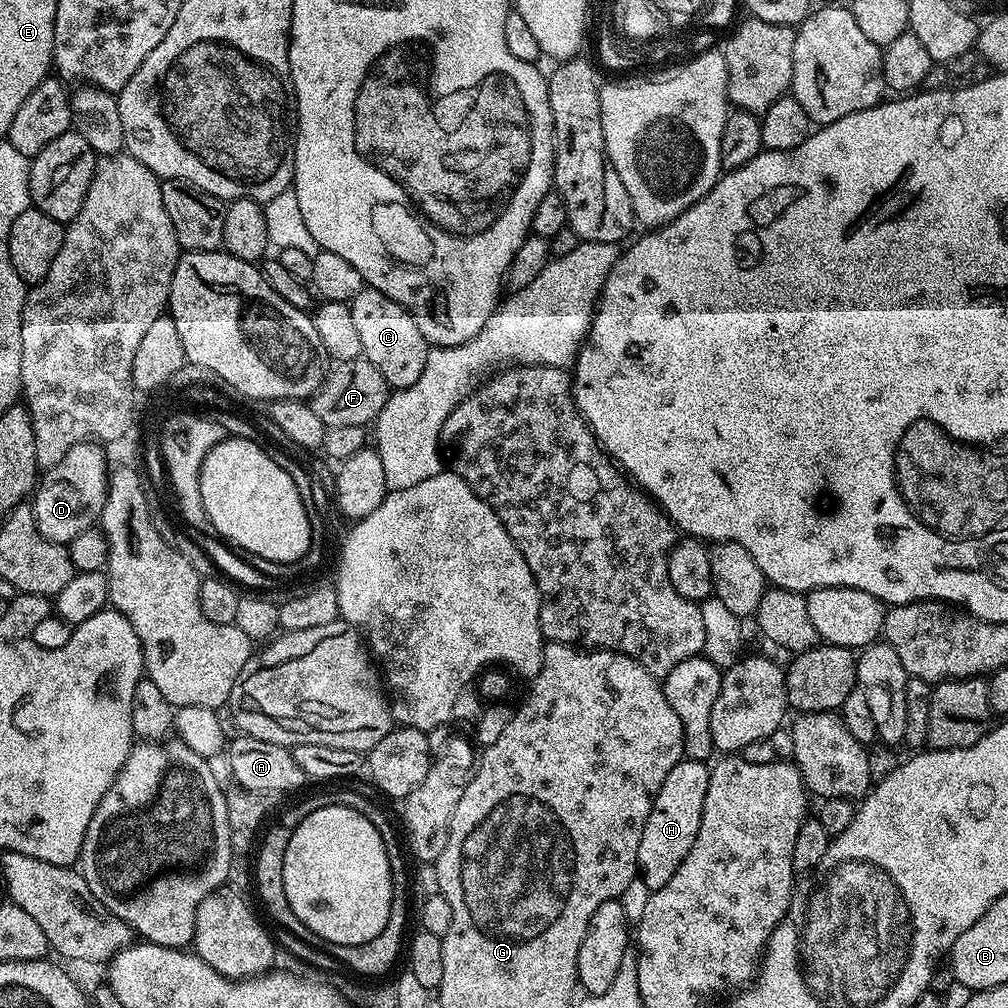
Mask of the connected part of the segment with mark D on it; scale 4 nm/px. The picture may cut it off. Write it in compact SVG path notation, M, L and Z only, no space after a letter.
M84 441L67 451L57 466L47 469L32 500L35 524L39 533L55 544L67 545L82 534L83 530L93 527L100 517L105 496L108 493L108 465L106 456L99 443Z

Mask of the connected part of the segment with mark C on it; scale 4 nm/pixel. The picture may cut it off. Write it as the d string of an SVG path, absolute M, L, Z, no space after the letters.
M367 286L354 294L350 307L362 342L363 359L369 360L378 369L389 389L414 386L414 382L418 382L418 374L422 374L422 366L426 366L430 347L422 330L418 330L418 322L414 317L398 302L386 298L386 294L377 288Z

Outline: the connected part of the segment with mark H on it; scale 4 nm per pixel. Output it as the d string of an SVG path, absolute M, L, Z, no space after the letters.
M680 760L674 770L666 774L666 782L662 782L662 790L658 790L654 798L638 842L638 876L646 882L649 892L657 892L666 886L666 882L670 882L670 878L674 878L686 854L690 854L690 846L694 846L698 826L702 822L702 802L706 802L709 771L705 761Z

